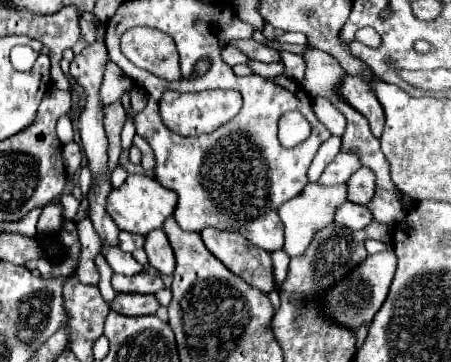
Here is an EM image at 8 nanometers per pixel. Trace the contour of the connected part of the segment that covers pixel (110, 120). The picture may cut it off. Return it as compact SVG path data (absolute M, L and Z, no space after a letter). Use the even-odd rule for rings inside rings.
M120 102L104 106L104 128L108 138L108 168L110 172L118 166L120 156L120 132L124 126L124 106Z

